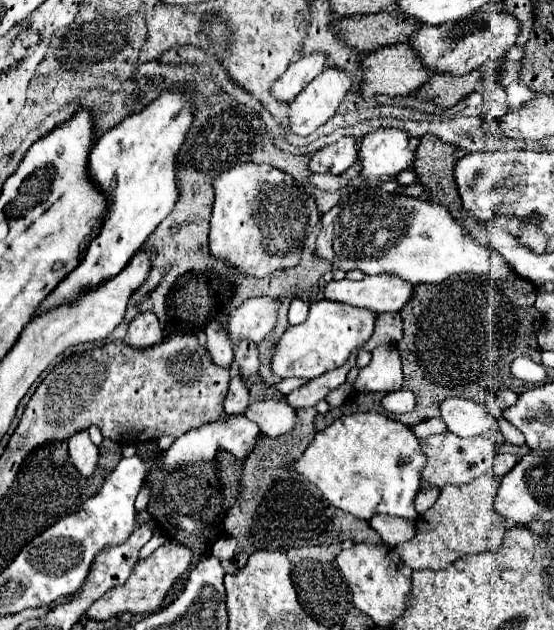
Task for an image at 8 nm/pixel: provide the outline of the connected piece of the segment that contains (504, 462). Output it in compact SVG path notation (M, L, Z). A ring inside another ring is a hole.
M496 453L494 461L492 461L492 473L496 477L504 477L504 473L508 473L512 469L512 465L516 465L518 457L512 453Z

